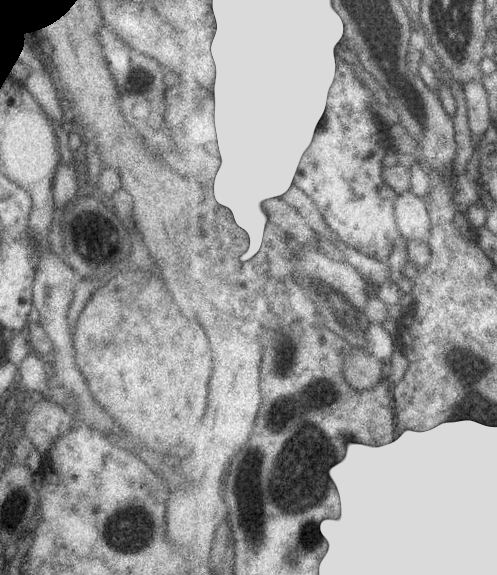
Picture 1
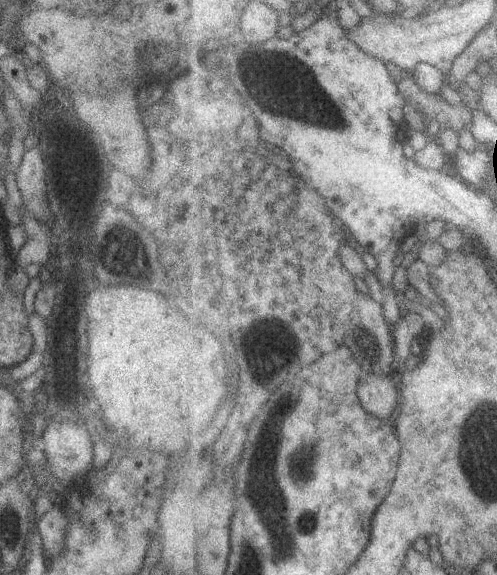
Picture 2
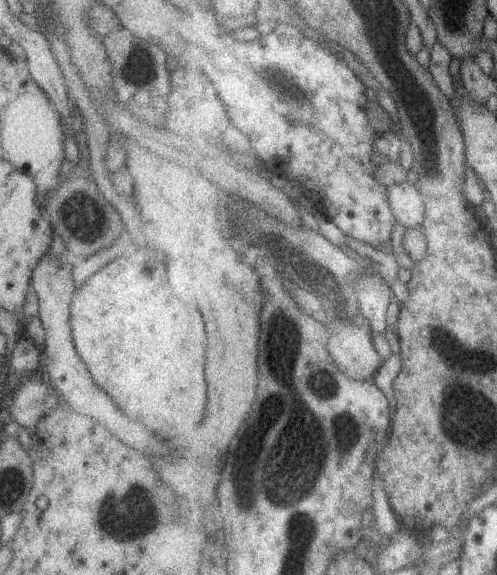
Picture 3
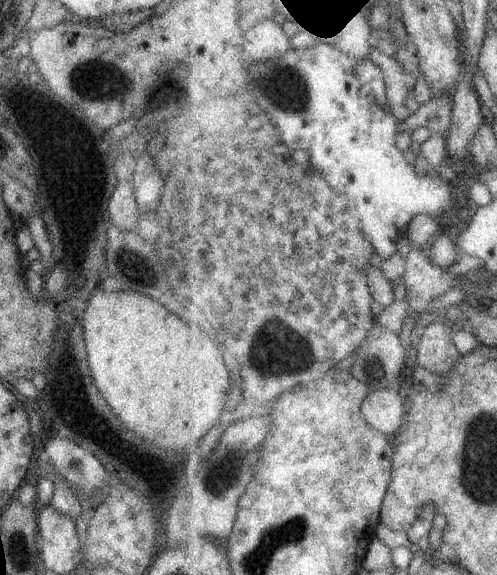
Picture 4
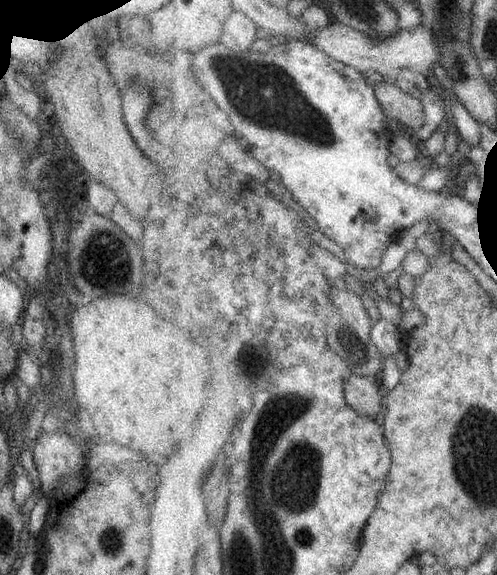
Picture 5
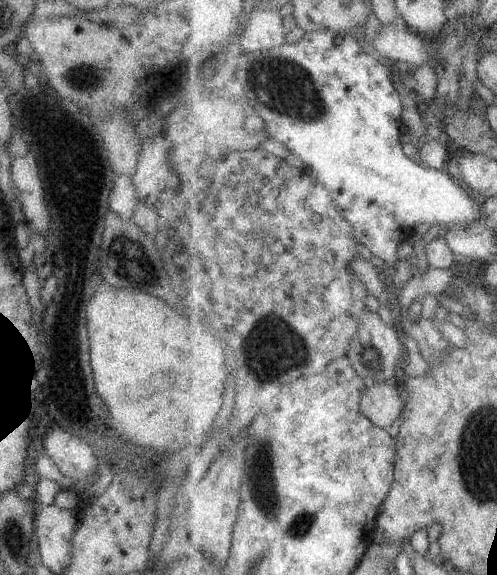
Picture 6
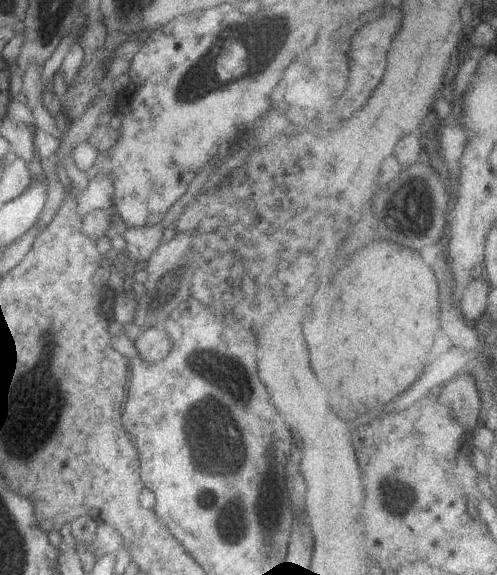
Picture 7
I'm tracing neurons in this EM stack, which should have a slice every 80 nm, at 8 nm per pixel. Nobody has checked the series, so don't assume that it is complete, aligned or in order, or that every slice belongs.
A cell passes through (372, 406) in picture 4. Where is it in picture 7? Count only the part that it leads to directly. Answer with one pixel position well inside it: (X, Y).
(152, 344)

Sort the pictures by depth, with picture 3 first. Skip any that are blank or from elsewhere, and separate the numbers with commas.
3, 1, 7, 5, 2, 6, 4

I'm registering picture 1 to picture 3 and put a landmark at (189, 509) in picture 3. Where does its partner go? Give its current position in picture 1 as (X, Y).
(193, 520)

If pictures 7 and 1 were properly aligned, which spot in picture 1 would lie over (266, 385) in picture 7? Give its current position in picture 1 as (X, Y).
(253, 420)

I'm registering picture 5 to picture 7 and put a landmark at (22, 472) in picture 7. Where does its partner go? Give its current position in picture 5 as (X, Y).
(488, 507)

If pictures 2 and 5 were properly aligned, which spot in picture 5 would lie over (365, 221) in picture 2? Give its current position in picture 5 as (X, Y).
(353, 233)

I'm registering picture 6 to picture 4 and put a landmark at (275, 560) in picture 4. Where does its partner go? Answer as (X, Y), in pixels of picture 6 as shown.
(275, 560)

